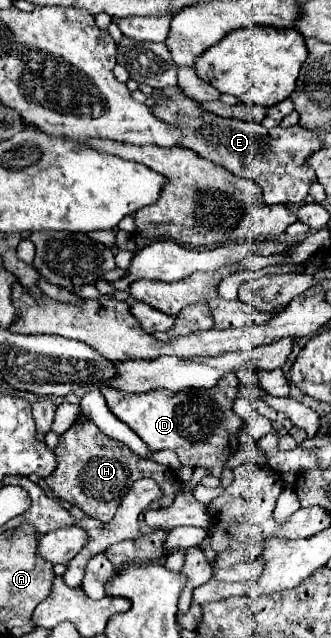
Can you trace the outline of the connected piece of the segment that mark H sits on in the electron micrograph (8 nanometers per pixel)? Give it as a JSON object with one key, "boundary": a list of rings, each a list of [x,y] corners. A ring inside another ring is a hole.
{"boundary":[[[78,418],[76,424],[60,436],[60,444],[54,448],[54,452],[58,456],[58,466],[44,480],[48,490],[56,498],[82,508],[88,516],[92,516],[100,522],[112,520],[122,498],[126,496],[130,486],[140,478],[154,478],[160,484],[160,488],[164,488],[164,496],[158,502],[160,508],[170,506],[176,498],[178,486],[176,486],[176,482],[172,478],[172,470],[168,466],[140,458],[122,442],[116,442],[116,440],[104,436],[96,428],[96,424],[92,424],[88,418]]]}

